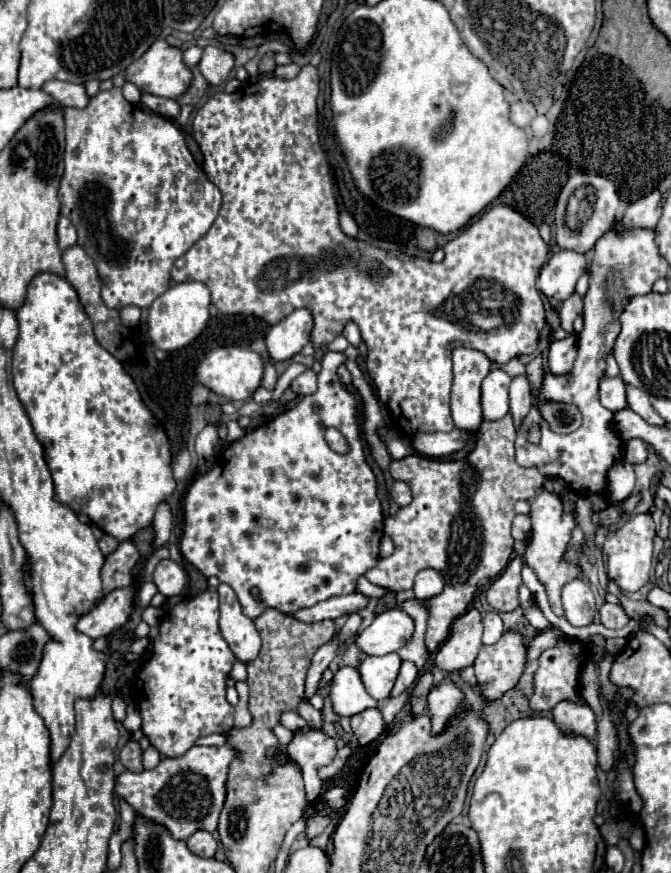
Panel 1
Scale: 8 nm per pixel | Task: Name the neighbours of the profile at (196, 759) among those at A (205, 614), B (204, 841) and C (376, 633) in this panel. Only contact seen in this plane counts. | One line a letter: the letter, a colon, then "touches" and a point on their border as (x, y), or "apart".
A: touches (181, 754)
B: touches (196, 831)
C: apart

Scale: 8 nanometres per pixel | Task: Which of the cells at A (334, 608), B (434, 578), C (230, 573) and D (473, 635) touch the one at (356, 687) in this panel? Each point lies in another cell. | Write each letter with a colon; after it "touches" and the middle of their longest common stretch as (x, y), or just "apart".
A: apart
B: apart
C: apart
D: apart

